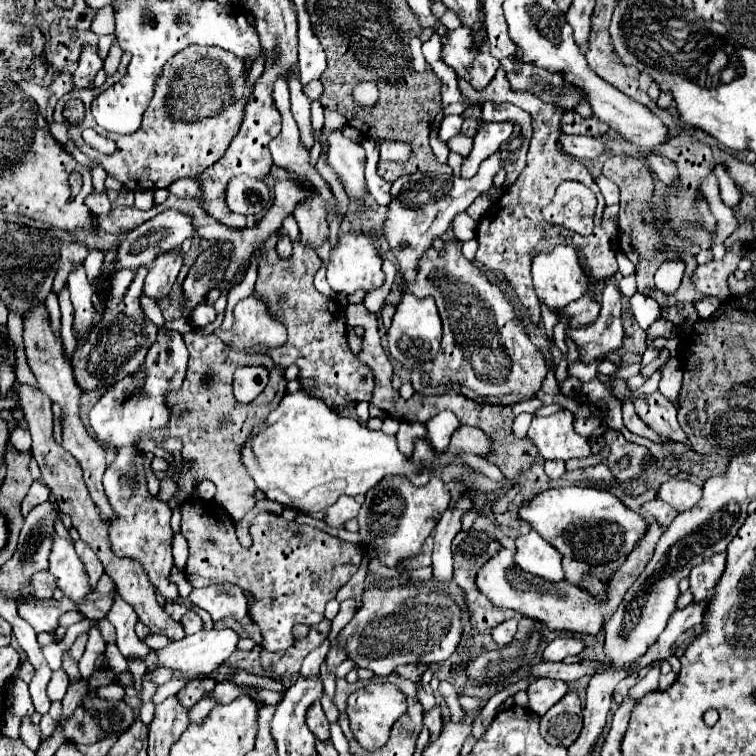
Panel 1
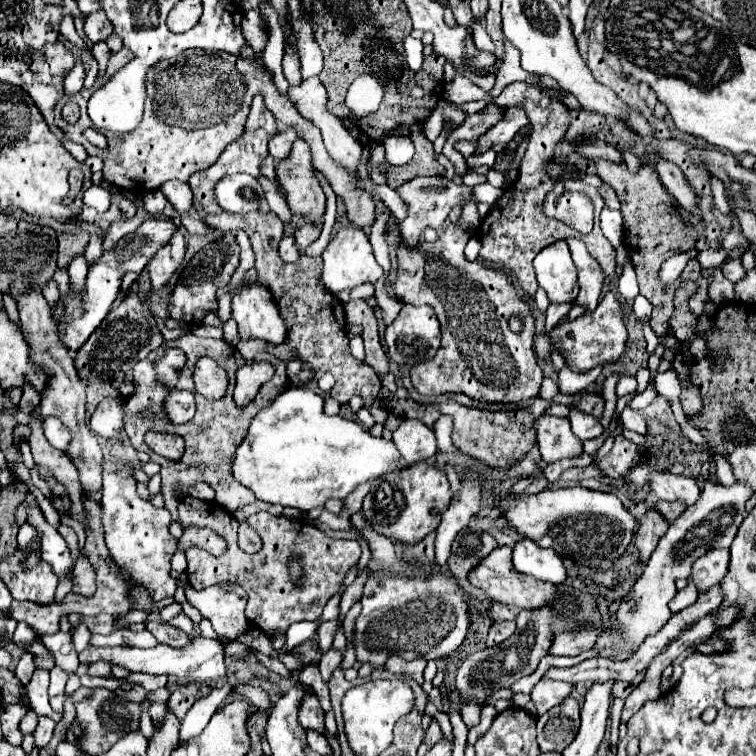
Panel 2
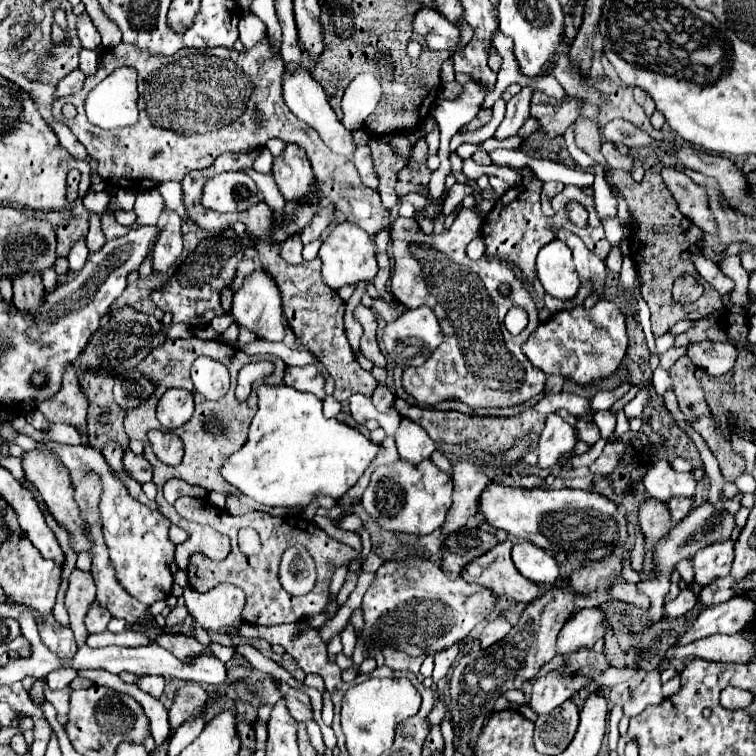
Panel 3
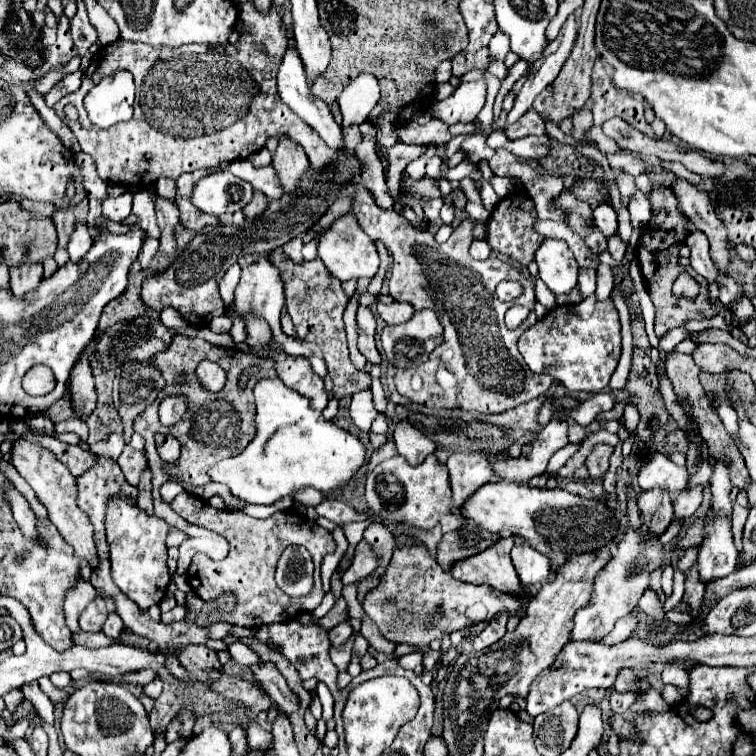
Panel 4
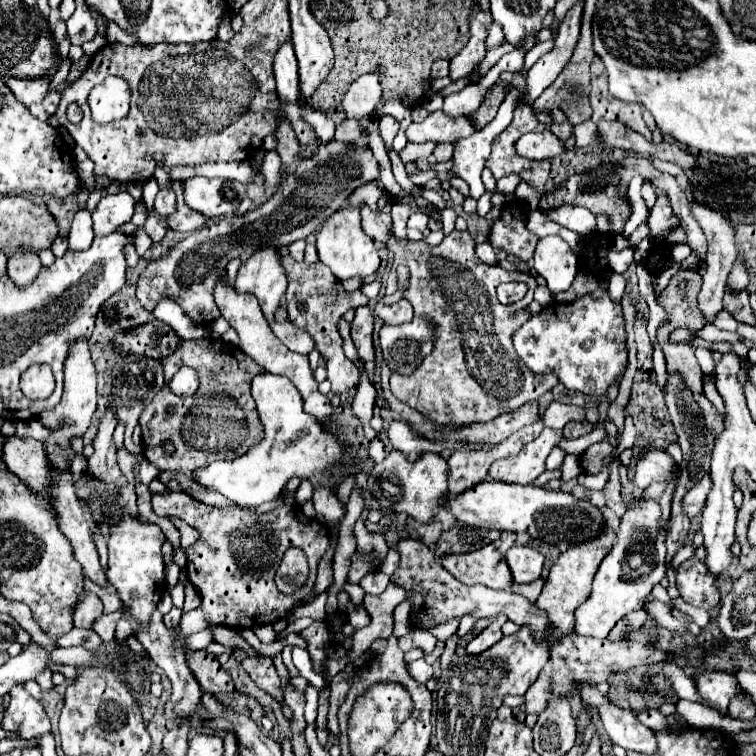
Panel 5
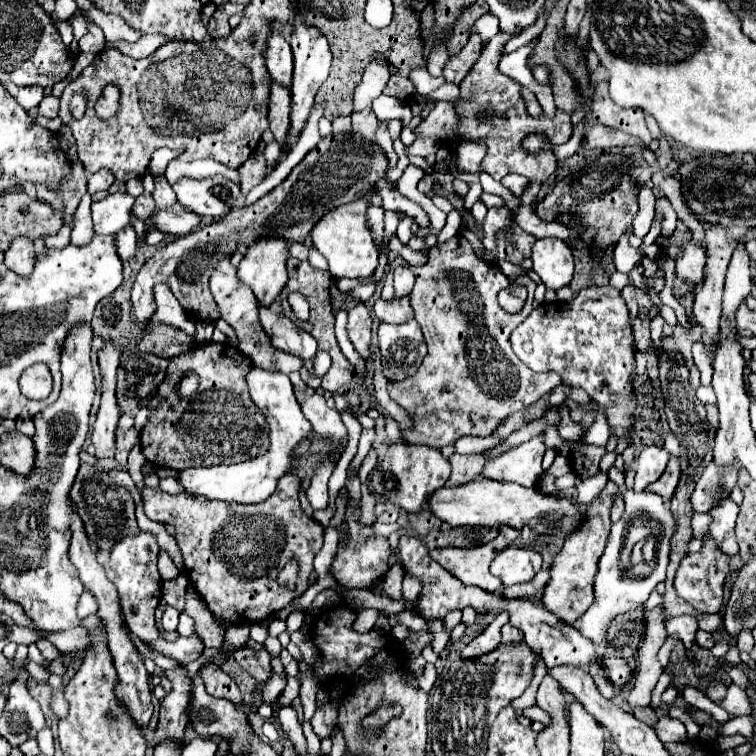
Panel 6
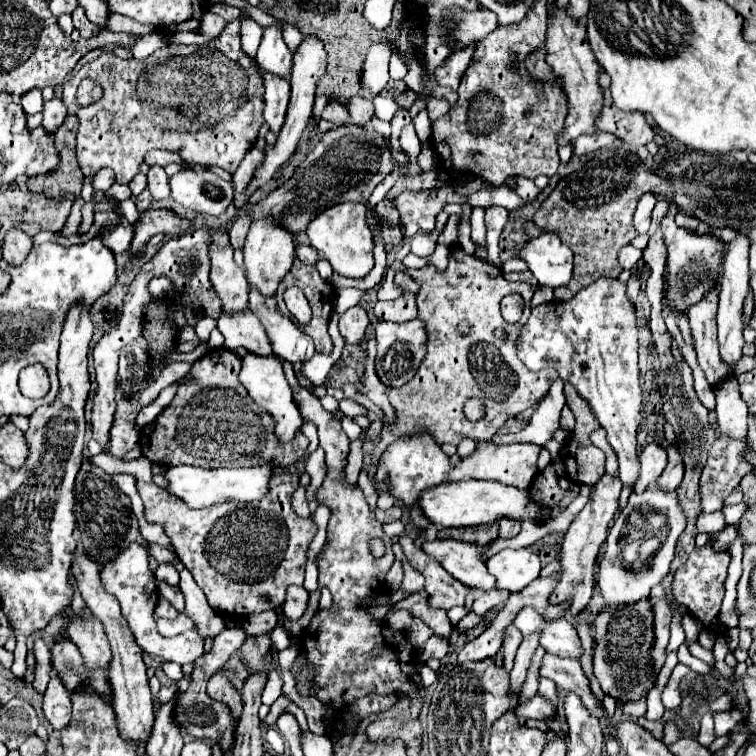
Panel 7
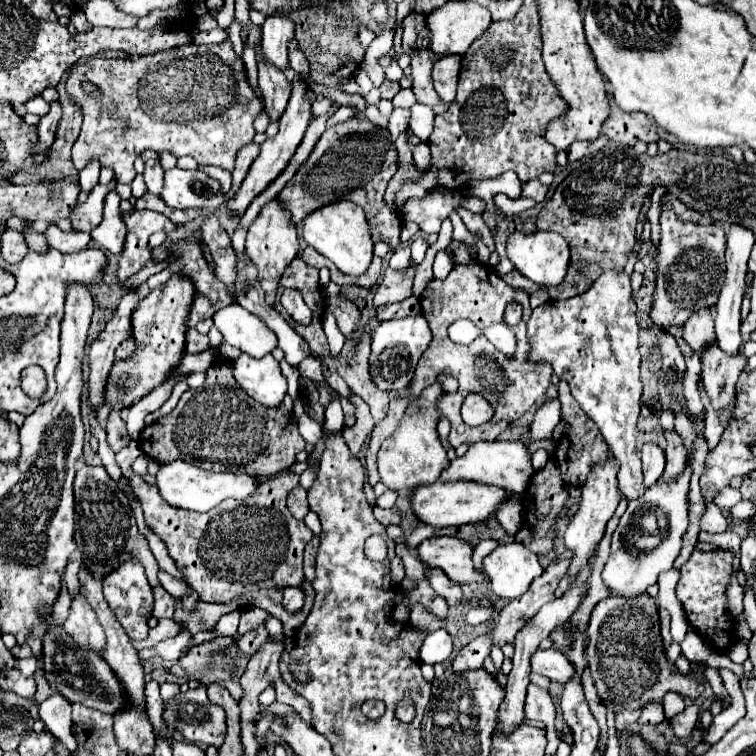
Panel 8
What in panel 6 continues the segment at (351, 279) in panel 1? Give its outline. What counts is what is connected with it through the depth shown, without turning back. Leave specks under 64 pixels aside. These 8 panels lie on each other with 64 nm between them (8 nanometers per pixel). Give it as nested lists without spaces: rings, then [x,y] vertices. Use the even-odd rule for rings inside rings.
[[[356,200],[344,204],[324,216],[310,232],[314,248],[328,260],[328,270],[336,278],[368,278],[378,266],[378,248],[366,228],[366,202]]]

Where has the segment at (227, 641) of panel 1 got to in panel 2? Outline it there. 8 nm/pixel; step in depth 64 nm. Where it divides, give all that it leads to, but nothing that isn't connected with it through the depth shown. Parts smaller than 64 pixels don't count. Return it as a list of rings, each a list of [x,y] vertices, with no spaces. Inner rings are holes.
[[[194,636],[186,646],[174,648],[168,644],[158,644],[156,648],[86,648],[78,658],[80,662],[92,664],[96,660],[106,660],[114,662],[118,666],[128,668],[130,672],[146,672],[146,674],[174,674],[180,678],[192,678],[196,682],[210,682],[226,676],[226,664],[224,664],[224,648],[226,640],[222,638],[204,638],[204,636]]]

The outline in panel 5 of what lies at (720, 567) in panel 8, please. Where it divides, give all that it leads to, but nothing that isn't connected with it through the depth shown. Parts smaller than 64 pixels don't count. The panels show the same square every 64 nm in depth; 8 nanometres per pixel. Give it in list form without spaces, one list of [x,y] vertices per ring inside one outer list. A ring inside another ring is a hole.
[[[692,556],[678,568],[676,584],[684,602],[710,610],[720,602],[720,592],[714,586],[714,580],[716,578],[708,574],[708,568],[704,568],[702,558]]]

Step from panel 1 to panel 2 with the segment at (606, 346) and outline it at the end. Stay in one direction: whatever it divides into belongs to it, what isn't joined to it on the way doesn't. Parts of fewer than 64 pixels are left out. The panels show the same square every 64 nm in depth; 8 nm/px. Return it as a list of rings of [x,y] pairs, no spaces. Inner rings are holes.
[[[606,292],[604,298],[600,300],[596,312],[592,316],[580,316],[574,322],[566,322],[562,328],[550,332],[552,342],[556,344],[558,350],[564,350],[564,360],[574,372],[588,372],[596,364],[606,364],[612,360],[618,360],[620,354],[624,352],[626,344],[626,326],[622,322],[622,310],[616,300],[614,292]]]

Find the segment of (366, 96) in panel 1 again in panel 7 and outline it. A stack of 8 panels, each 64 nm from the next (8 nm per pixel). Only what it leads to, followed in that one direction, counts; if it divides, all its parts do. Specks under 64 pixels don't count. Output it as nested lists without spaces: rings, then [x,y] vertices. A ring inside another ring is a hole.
[[[386,42],[374,44],[366,56],[364,72],[362,72],[362,92],[366,96],[378,96],[390,76],[388,76],[388,60],[390,60],[390,46]]]

